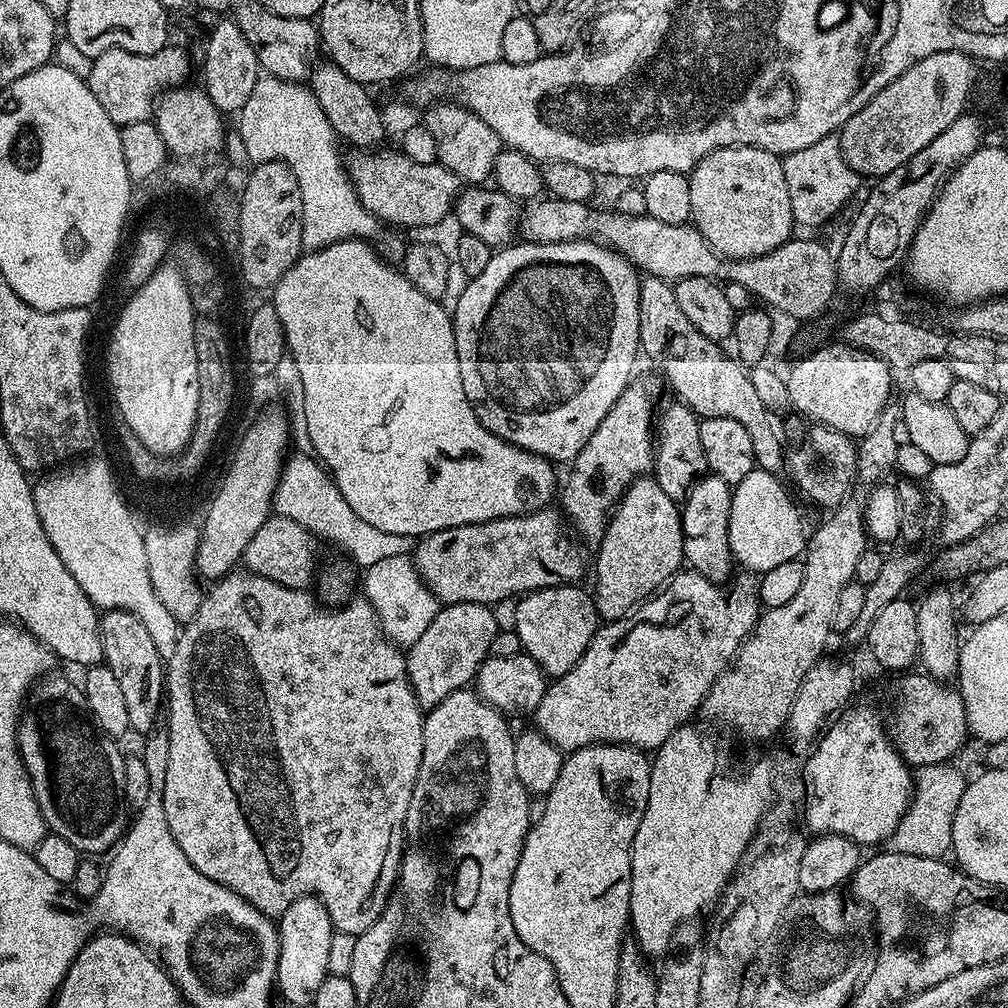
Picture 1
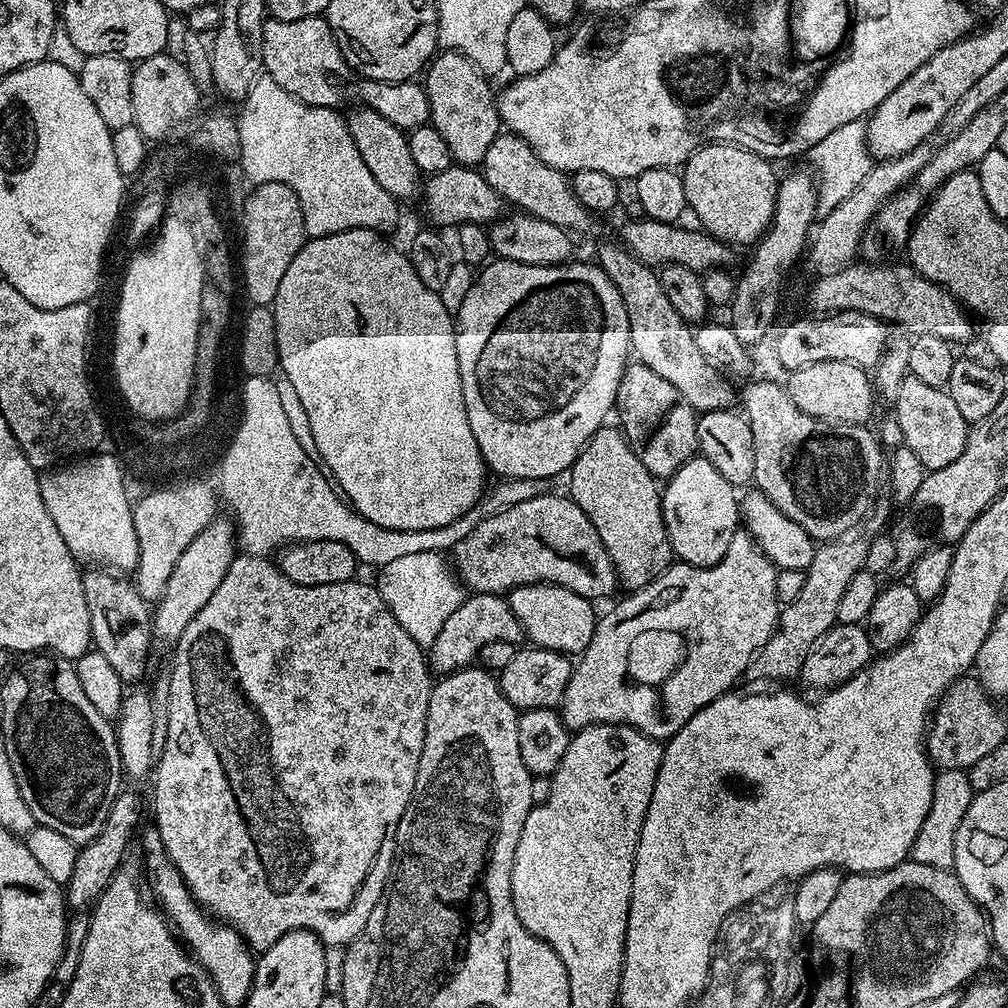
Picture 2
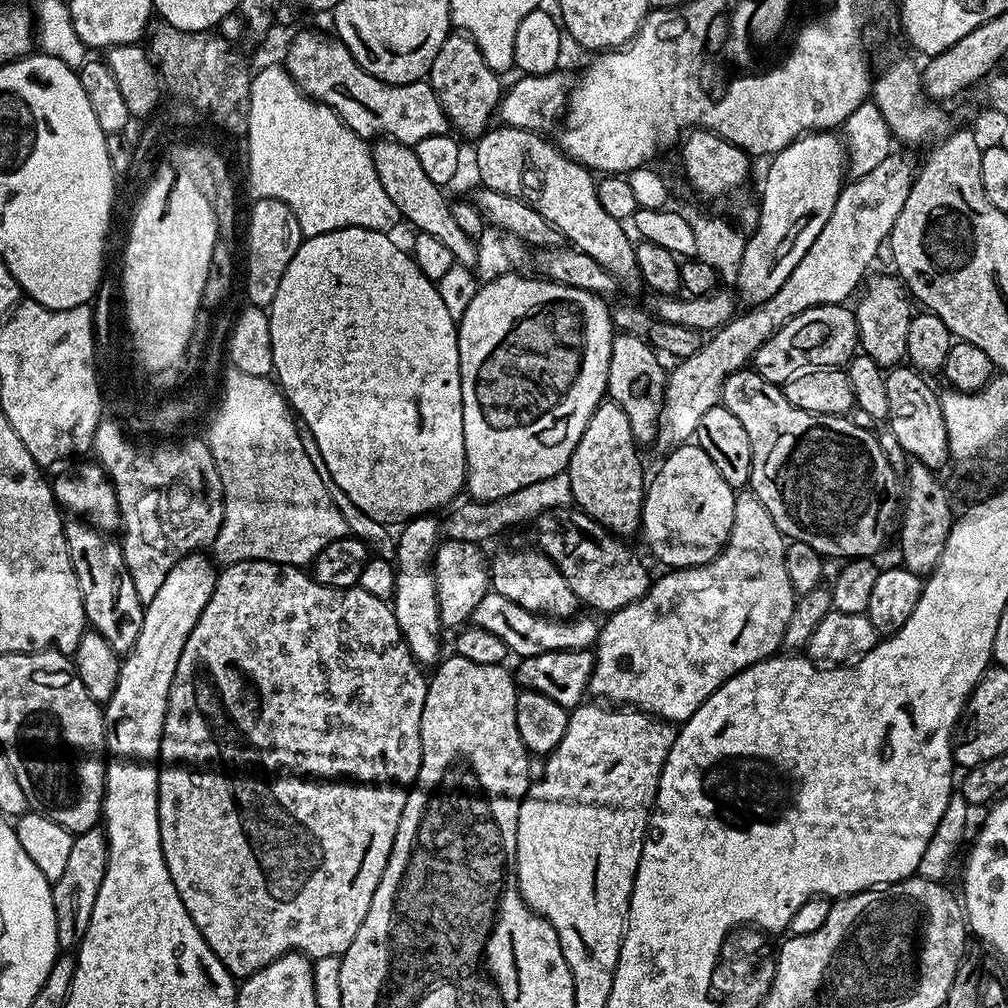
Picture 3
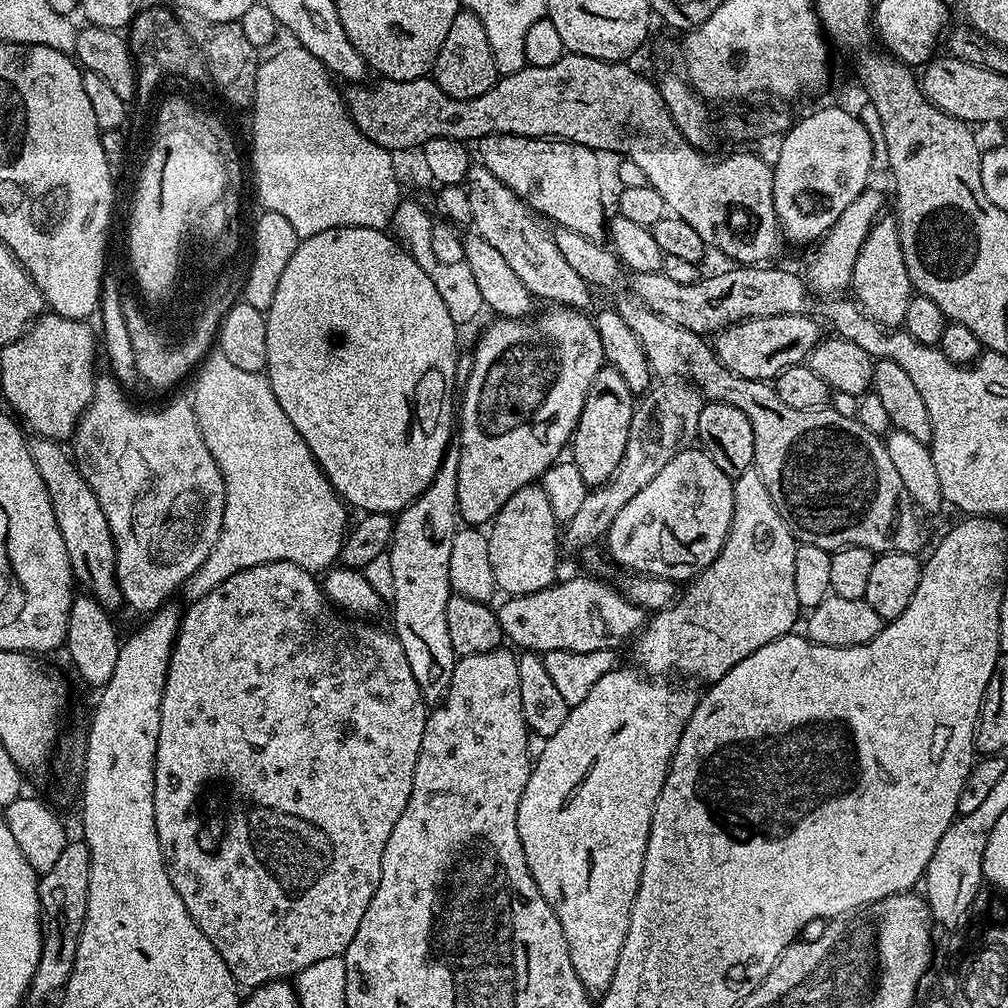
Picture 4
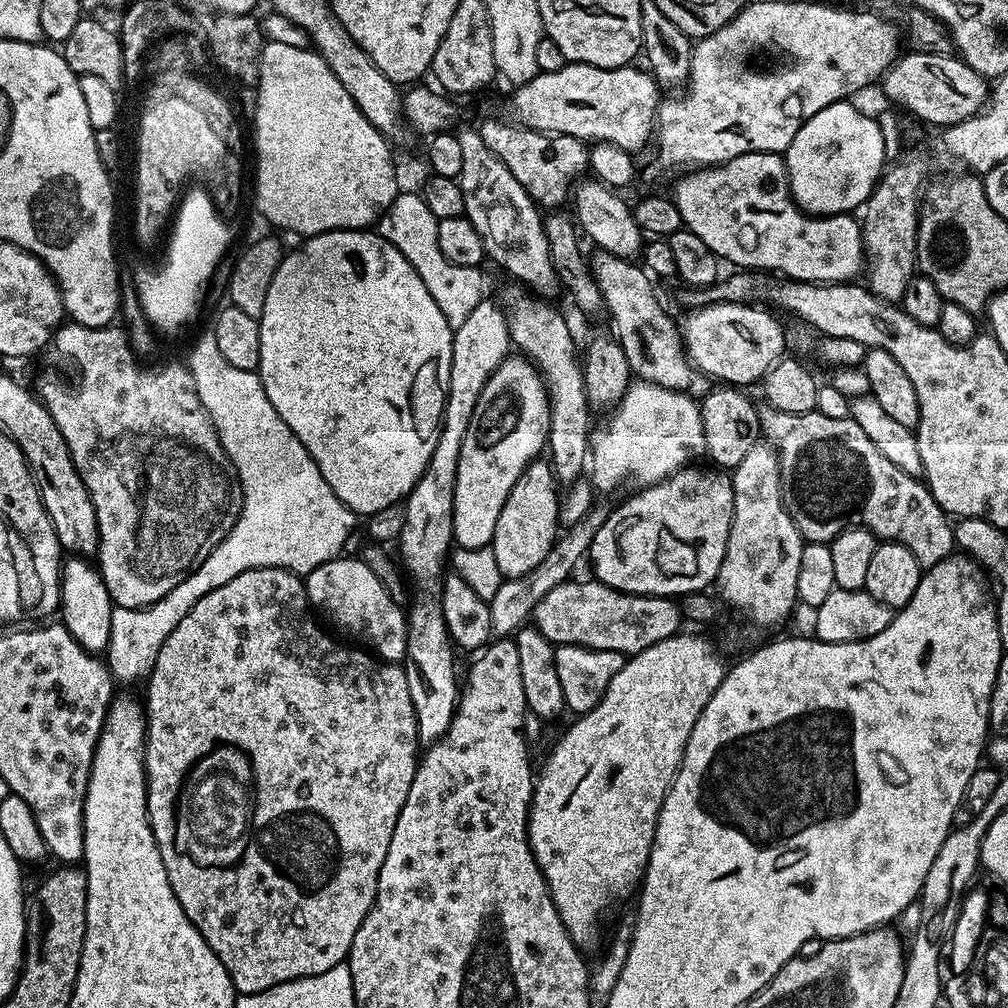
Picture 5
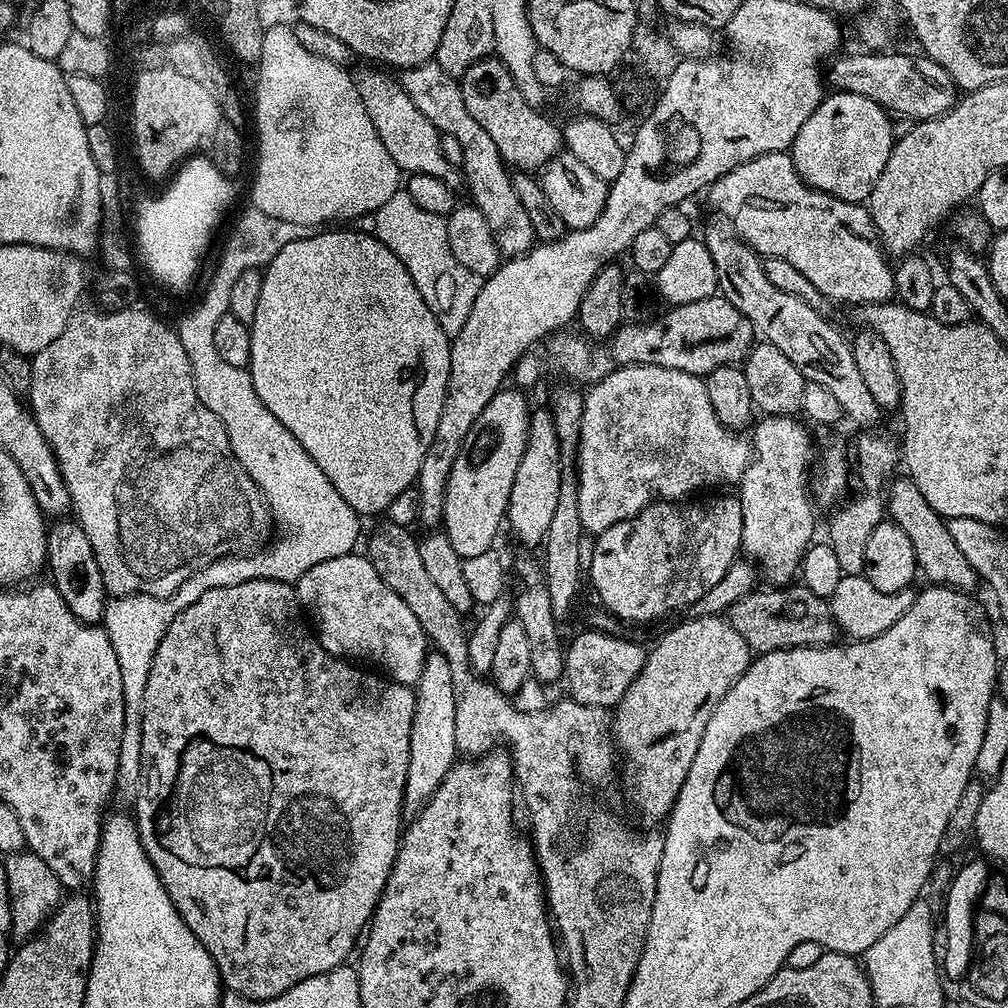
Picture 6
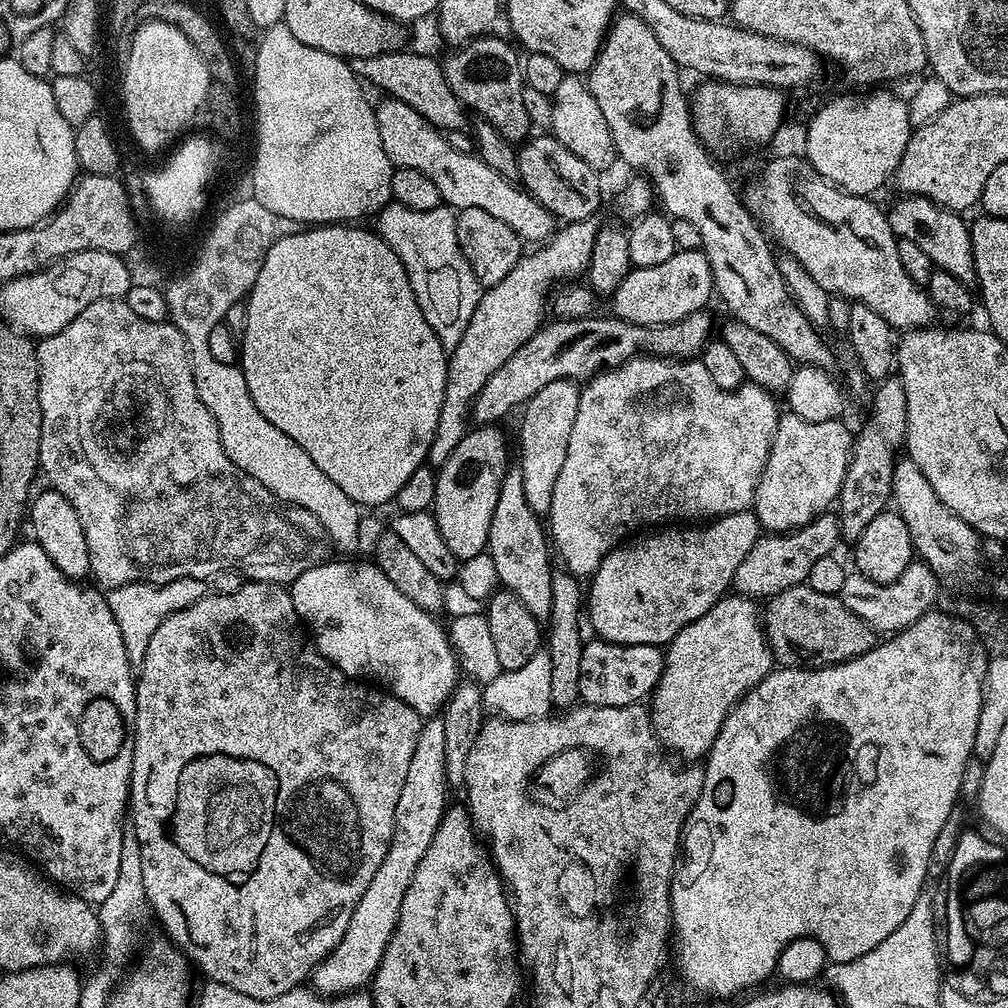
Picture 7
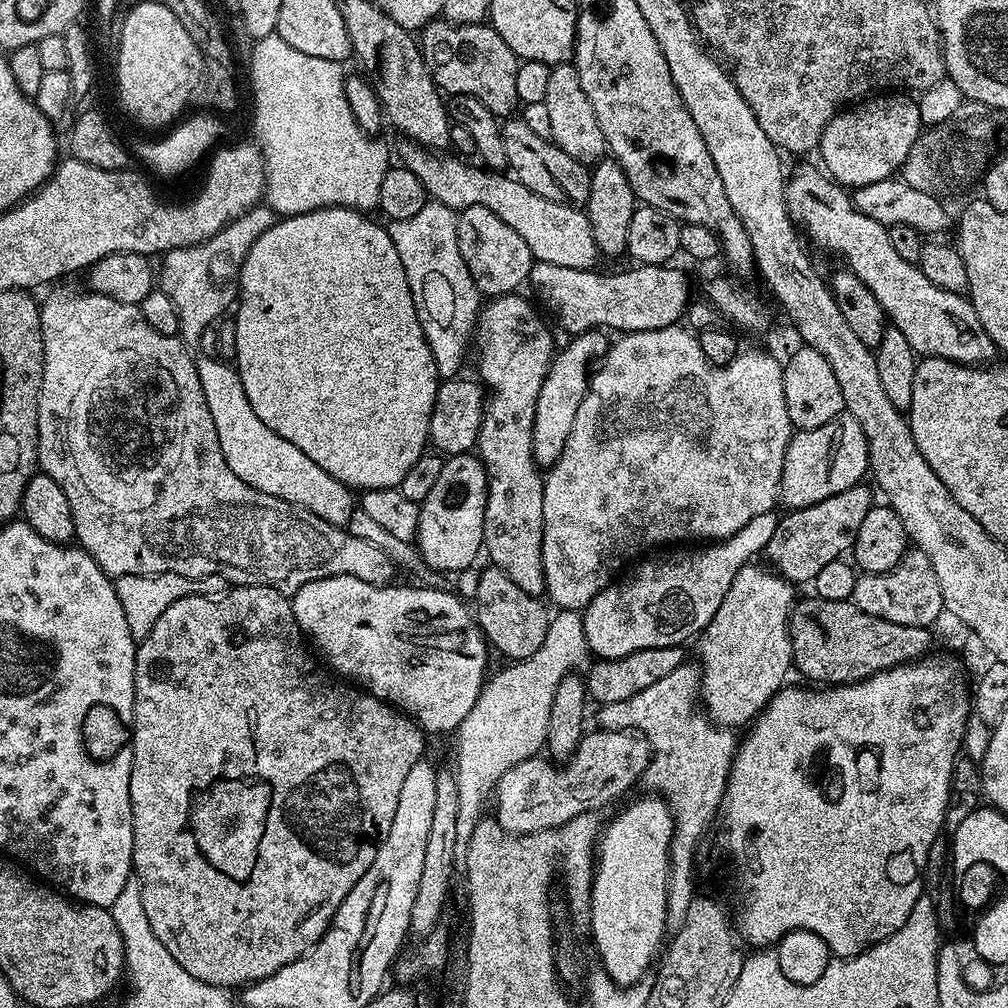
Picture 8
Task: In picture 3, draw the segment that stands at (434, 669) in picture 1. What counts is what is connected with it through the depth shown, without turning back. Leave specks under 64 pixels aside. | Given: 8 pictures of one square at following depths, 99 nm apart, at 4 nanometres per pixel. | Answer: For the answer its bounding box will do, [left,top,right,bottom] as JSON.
[471,590,600,658]

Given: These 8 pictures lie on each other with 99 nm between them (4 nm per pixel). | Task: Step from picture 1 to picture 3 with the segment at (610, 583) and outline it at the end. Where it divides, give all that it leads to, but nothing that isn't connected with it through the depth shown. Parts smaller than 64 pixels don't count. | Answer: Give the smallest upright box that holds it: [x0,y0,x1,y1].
[566,398,646,538]

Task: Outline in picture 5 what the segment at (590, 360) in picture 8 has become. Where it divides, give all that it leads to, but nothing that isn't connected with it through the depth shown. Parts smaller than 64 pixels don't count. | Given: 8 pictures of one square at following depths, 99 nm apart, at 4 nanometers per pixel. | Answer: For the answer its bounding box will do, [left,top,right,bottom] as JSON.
[491,458,561,577]

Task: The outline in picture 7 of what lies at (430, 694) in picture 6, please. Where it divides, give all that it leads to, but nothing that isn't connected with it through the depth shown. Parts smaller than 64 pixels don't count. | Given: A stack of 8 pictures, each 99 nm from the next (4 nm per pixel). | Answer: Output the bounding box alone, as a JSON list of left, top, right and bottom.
[310,718,450,996]

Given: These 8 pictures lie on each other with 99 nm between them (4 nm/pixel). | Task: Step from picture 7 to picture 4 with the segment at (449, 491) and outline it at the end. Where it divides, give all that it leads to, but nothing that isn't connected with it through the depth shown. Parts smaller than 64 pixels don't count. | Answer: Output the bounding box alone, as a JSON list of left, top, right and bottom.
[458,306,606,526]

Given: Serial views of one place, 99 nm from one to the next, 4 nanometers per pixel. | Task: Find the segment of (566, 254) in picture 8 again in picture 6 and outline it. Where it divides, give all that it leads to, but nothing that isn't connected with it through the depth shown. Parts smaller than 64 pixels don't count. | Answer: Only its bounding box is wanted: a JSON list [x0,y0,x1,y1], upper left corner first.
[354,66,462,189]

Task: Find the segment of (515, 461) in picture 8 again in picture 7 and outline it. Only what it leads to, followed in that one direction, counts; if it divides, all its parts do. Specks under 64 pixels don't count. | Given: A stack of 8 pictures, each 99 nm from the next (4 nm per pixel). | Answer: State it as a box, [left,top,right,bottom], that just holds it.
[486,467,556,621]

